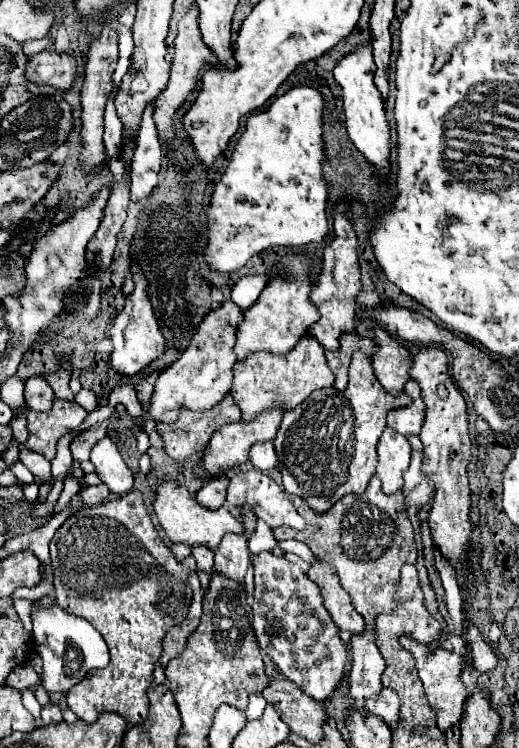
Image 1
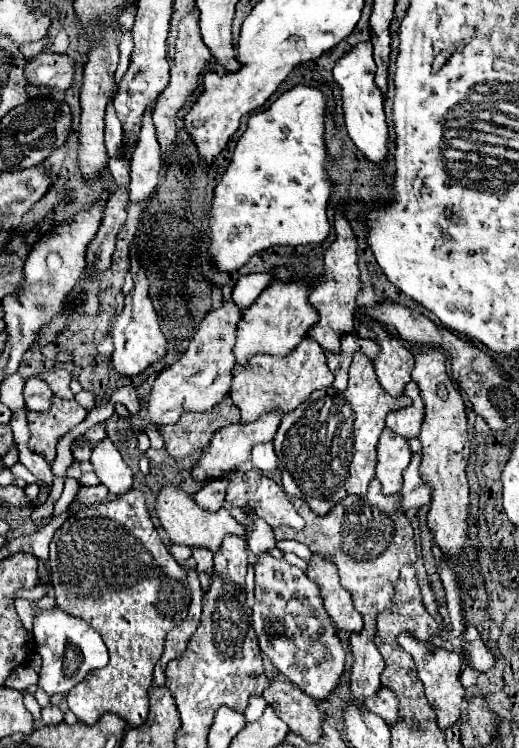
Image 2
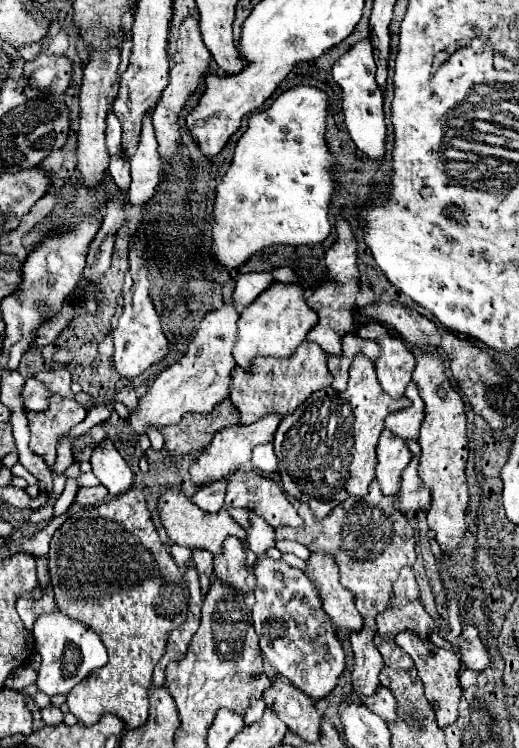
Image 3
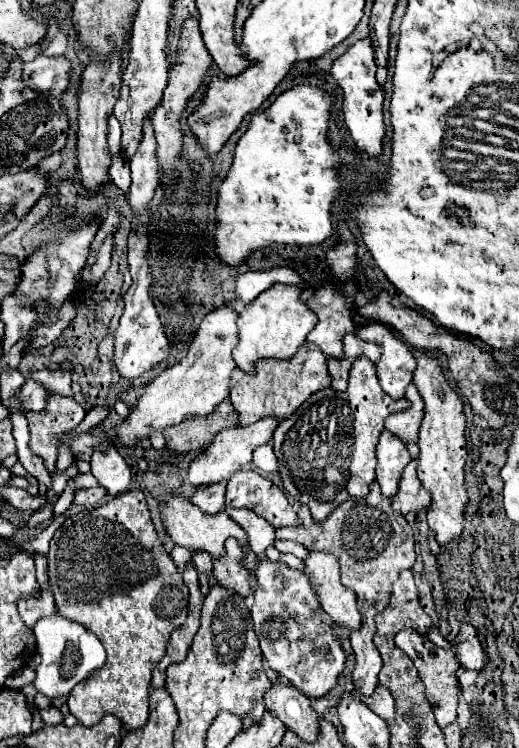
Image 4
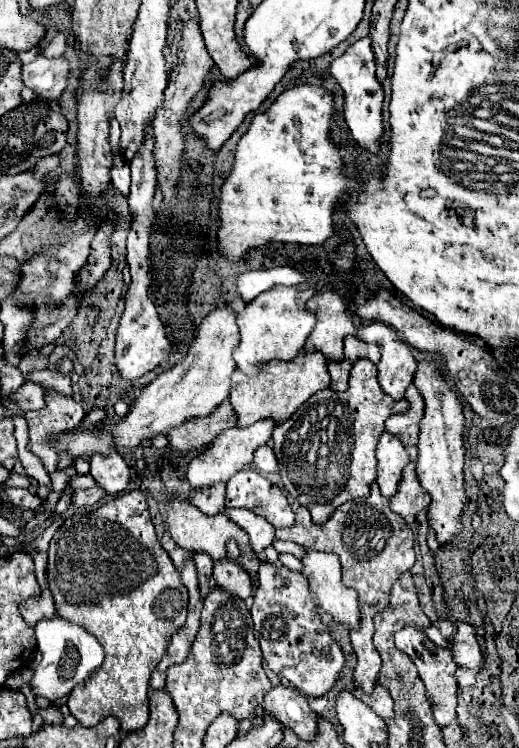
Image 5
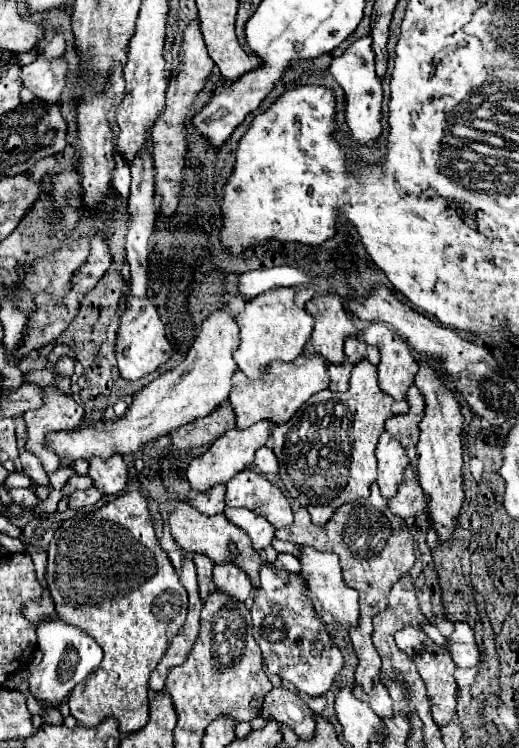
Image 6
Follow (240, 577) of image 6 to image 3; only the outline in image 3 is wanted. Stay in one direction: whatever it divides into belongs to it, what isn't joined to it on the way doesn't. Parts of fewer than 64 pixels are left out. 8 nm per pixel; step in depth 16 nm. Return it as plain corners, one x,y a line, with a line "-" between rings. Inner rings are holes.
234,536
228,538
228,542
224,542
224,552
214,558
214,576
222,584
246,596
248,594
248,584
246,584
248,570
246,570
244,560
246,560
244,544
234,540

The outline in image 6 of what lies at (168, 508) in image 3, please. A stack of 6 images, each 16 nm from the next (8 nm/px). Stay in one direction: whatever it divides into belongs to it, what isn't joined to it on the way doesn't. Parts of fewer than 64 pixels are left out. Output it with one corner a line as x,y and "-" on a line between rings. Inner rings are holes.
176,502
176,504
172,504
172,506
174,506
174,508
168,512
168,528
170,528
170,534
174,536
176,544
178,544
184,552
188,552
188,554
204,554
204,556
208,556
214,564
232,562
232,564
236,564
238,568
242,568
242,570
248,574
248,578
250,578
254,590
260,588
258,572
260,572
260,568
262,568
264,564
268,564
268,560
262,558
262,556
254,550
254,546
252,546
248,534
246,534
242,528
234,526
232,522
228,522
228,518
226,518
224,514
204,516
204,514
200,514
196,508
188,506
186,502
-
230,542
234,542
238,554
232,554
232,552
230,552
230,548
228,548

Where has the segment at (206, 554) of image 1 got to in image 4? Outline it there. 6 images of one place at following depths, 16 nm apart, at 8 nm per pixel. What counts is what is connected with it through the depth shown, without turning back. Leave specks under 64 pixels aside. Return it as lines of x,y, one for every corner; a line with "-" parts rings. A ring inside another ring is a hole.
194,552
192,560
198,570
200,592
202,596
206,596
210,592
210,582
212,582
212,556
208,556
208,552

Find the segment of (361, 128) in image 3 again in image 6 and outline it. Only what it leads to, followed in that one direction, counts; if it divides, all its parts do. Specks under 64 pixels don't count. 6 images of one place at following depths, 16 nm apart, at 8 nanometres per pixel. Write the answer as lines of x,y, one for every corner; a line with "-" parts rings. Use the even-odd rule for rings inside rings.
364,36
356,40
342,56
334,58
328,72
336,78
336,82
344,88
346,92
346,122
354,134
354,138
360,144
372,146
374,140
380,136
382,126
380,126
380,108
382,108
382,86
380,78
376,76
374,68
374,52
370,48
372,38

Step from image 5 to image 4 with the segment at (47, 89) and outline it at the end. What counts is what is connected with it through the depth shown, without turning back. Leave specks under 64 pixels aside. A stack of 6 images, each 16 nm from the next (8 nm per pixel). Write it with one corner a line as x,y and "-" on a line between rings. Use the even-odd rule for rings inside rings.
40,54
34,62
28,62
22,68
24,84
46,98
58,98
66,90
68,78
70,62
64,56
48,58

